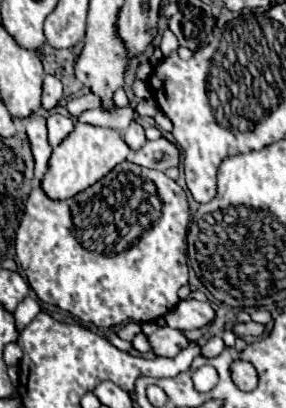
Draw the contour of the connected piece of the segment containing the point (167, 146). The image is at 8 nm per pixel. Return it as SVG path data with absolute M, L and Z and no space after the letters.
M160 137L156 141L148 141L142 149L132 151L128 155L128 159L134 161L136 165L142 165L148 169L166 171L168 167L174 167L180 163L180 153L178 153L178 147L174 143Z

